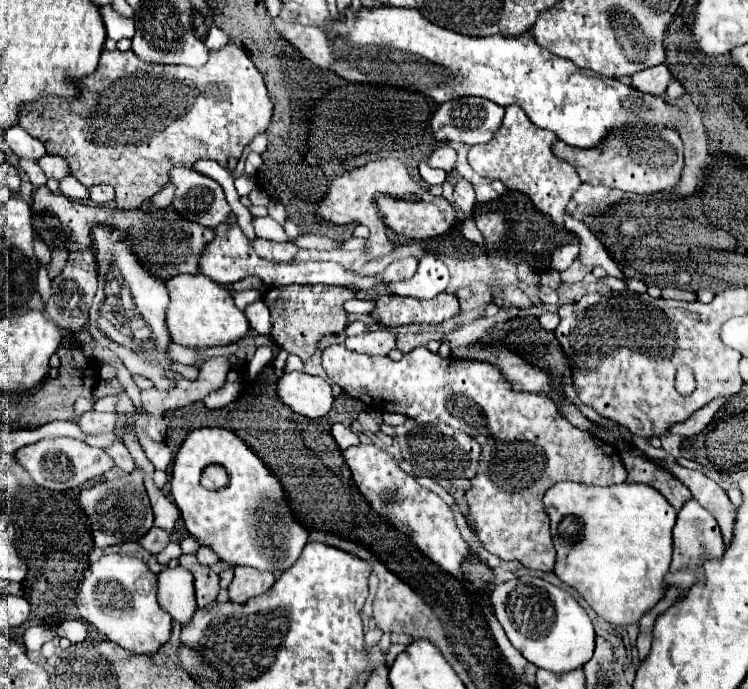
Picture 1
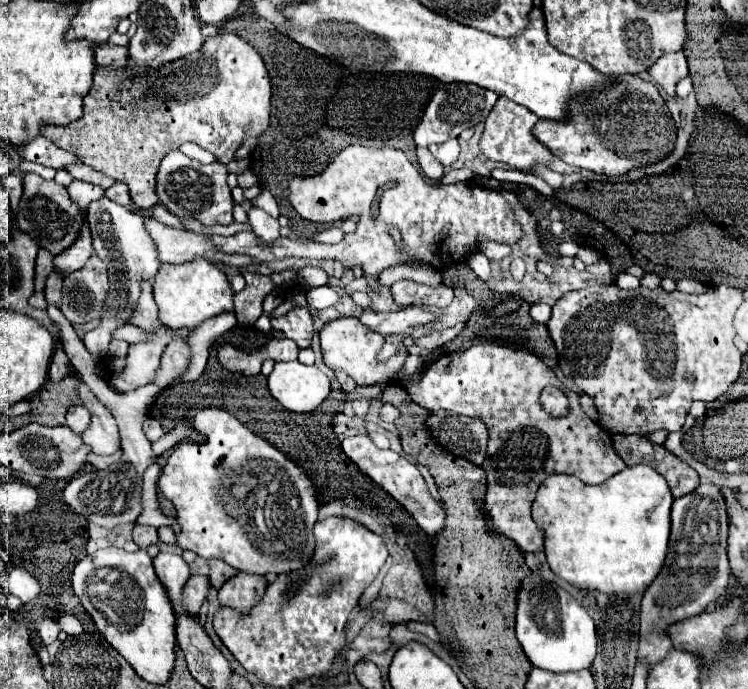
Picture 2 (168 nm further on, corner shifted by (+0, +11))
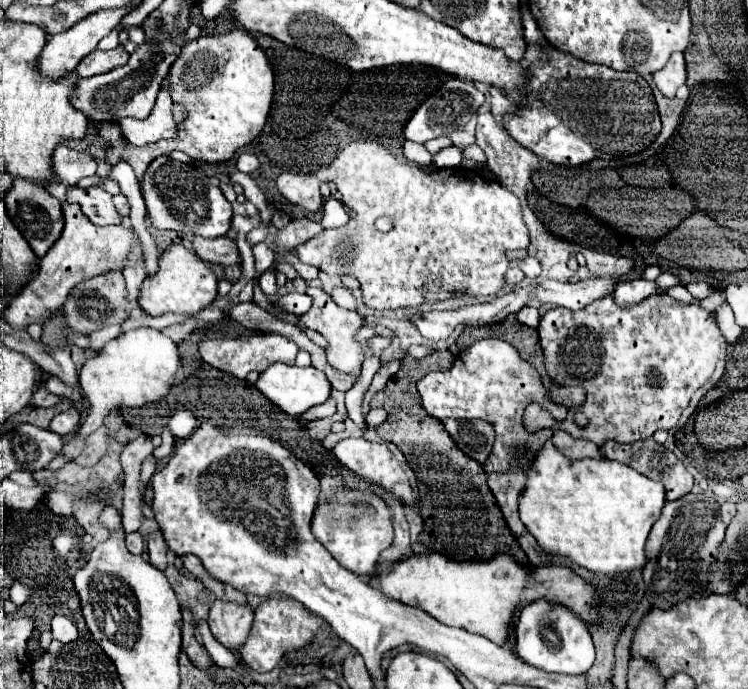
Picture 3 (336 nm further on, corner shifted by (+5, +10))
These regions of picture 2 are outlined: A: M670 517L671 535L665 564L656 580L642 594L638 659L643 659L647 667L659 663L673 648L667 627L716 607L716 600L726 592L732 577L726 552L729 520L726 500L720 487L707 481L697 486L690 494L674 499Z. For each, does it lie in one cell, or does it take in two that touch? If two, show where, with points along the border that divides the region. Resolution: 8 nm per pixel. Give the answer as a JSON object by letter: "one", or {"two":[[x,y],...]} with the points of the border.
{"A":"one"}

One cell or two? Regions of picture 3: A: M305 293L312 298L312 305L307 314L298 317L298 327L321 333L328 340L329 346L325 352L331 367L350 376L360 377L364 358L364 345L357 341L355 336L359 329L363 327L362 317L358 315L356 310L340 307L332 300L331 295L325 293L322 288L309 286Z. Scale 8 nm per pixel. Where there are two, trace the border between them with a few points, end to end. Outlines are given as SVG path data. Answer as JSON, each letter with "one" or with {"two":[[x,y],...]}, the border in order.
{"A":"one"}

